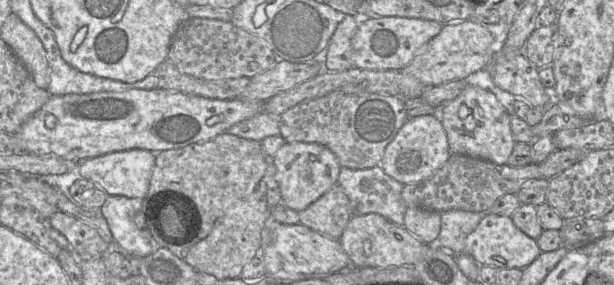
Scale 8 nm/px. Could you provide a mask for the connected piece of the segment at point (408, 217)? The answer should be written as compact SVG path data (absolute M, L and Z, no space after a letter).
M408 207L404 214L404 227L427 245L436 245L441 228L441 215L437 211Z

